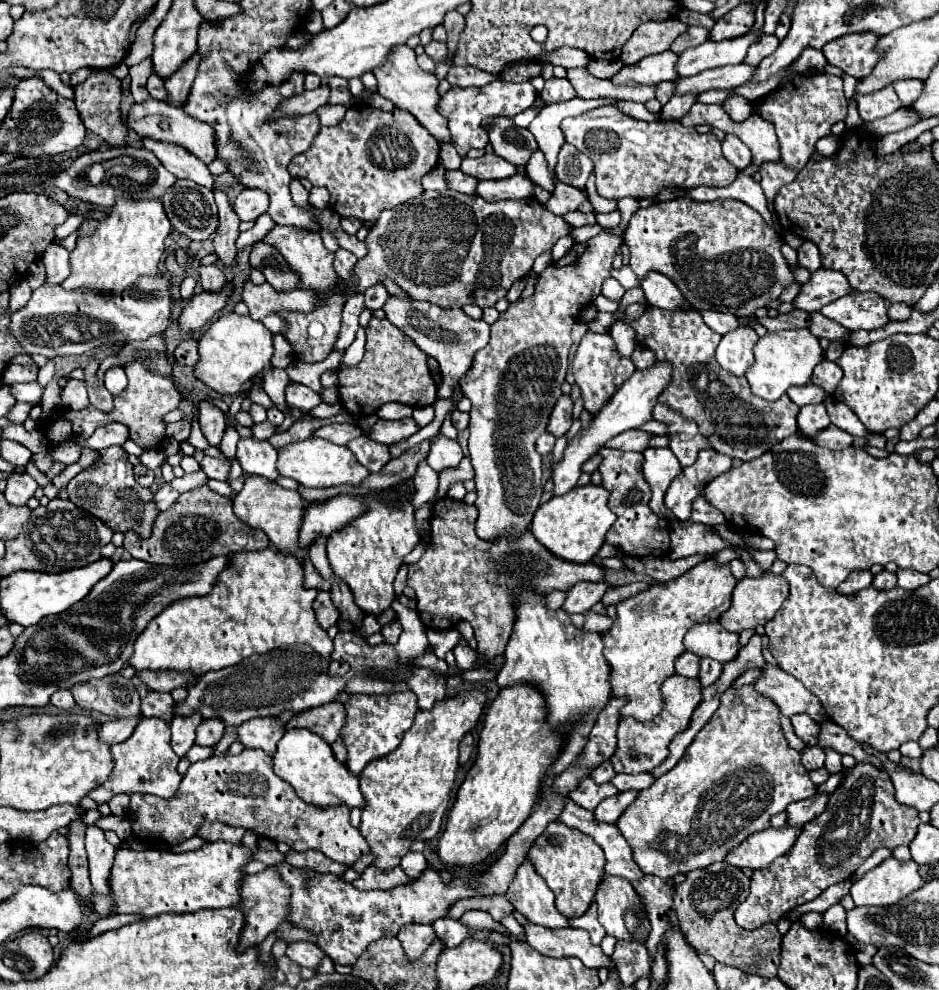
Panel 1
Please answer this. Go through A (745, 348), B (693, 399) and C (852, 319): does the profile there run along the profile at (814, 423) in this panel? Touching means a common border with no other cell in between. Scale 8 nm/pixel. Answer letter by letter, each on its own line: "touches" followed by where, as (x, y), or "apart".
A: apart
B: touches (796, 419)
C: apart

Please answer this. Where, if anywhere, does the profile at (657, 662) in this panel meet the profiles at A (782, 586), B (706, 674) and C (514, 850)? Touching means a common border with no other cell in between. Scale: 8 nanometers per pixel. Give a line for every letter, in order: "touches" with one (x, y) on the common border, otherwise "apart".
A: touches (730, 601)
B: apart
C: touches (625, 705)

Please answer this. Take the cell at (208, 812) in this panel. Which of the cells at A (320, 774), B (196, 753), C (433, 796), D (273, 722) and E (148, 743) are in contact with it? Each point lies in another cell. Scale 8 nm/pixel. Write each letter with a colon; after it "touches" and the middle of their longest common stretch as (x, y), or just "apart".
A: touches (298, 795)
B: touches (202, 759)
C: touches (364, 839)
D: touches (260, 749)
E: touches (158, 796)

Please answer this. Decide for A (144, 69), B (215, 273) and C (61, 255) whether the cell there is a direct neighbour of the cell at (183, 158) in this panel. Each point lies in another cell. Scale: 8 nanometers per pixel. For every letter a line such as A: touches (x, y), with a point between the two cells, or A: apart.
A: apart
B: apart
C: apart

